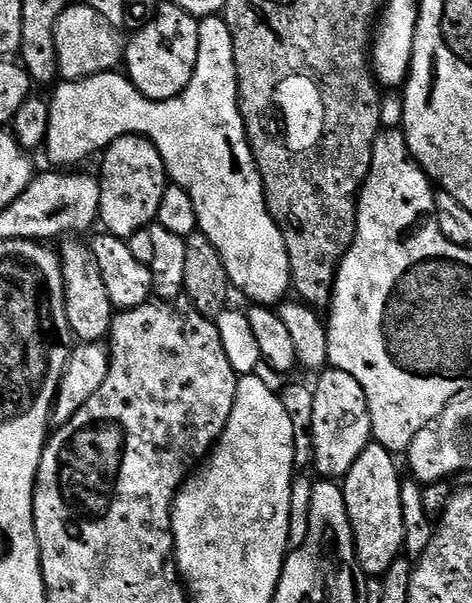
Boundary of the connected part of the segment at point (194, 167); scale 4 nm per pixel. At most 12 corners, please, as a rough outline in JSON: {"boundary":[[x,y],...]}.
{"boundary":[[200,22],[179,98],[120,72],[61,81],[46,151],[70,168],[147,138],[249,303],[292,273],[240,115],[234,40]]}

